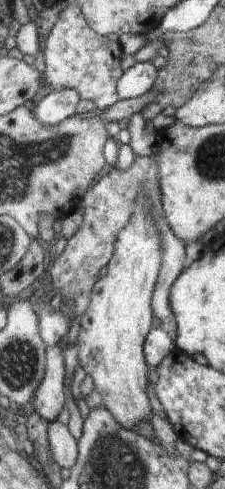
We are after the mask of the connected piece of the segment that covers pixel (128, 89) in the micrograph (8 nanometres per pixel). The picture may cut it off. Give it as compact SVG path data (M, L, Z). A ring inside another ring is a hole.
M150 60L132 65L117 81L119 99L127 100L144 95L153 87L157 75L158 70Z

